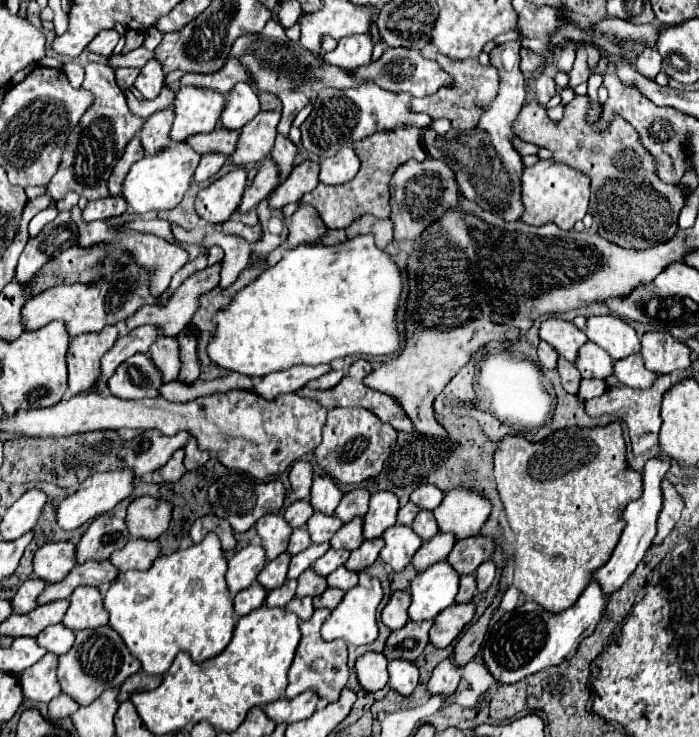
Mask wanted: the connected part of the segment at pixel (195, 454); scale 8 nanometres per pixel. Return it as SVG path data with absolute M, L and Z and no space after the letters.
M191 437L185 445L185 467L191 471L191 469L199 469L203 467L205 463L209 461L209 453L207 451L201 451L197 447L197 439Z

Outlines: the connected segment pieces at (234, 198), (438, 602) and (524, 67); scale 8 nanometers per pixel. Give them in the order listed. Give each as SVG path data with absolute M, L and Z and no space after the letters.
M237 167L227 175L215 179L209 187L201 189L195 201L195 209L203 219L211 223L227 221L239 207L245 187L247 171L243 167Z
M439 561L423 573L417 573L411 581L411 607L409 617L413 621L435 619L439 611L455 603L459 587L459 575L449 569L447 561Z
M527 53L527 57L521 57L521 71L523 71L523 73L535 71L539 65L541 65L541 59L539 59L539 55L535 55L535 53Z

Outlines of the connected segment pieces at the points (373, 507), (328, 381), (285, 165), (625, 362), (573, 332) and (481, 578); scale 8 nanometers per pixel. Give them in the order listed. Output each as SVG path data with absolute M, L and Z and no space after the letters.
M383 491L375 493L369 503L369 511L363 517L363 537L375 539L381 537L385 529L395 525L395 517L399 511L399 501L395 493Z
M331 371L331 373L323 375L321 379L309 381L307 387L311 387L311 389L331 389L331 387L335 387L341 381L341 377L343 377L343 371Z
M277 135L275 147L273 147L273 151L271 151L271 159L273 159L273 163L275 163L277 169L279 169L279 183L283 183L283 181L289 177L297 153L299 153L299 149L293 145L291 139L287 139L287 137L283 137L283 135Z
M629 355L625 359L615 361L615 373L613 373L623 385L637 387L637 389L649 389L659 373L653 373L645 367L641 355Z
M545 319L541 323L539 337L551 347L555 347L555 351L571 363L575 363L579 347L583 347L589 341L587 335L575 327L575 323L563 319Z
M485 561L485 563L481 563L481 565L477 567L477 571L475 571L475 581L477 581L477 589L479 589L481 593L487 591L489 585L493 583L495 571L497 571L497 567L495 567L495 563L491 563L491 561Z

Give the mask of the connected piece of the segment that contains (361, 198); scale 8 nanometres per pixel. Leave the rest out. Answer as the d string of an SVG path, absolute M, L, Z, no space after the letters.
M405 127L397 131L385 131L371 137L365 137L357 143L353 143L355 153L361 159L361 171L347 183L330 186L319 183L309 195L303 195L299 205L311 205L317 209L321 219L329 229L345 229L355 219L371 213L379 219L385 219L391 215L389 205L389 179L397 165L409 161L409 159L425 159L427 153L421 143L421 131L417 127Z

